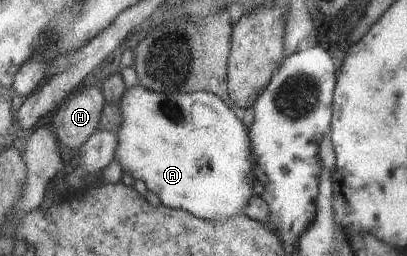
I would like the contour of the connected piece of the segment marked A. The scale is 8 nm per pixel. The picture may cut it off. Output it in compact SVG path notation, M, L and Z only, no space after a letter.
M139 85L128 88L119 104L123 122L117 132L115 157L121 168L125 168L135 180L141 180L149 192L155 192L163 205L187 210L205 220L217 216L245 216L245 200L248 207L253 198L253 180L257 182L257 176L253 178L253 166L255 172L260 168L255 142L249 138L245 123L221 99L205 91L167 94L151 92Z

